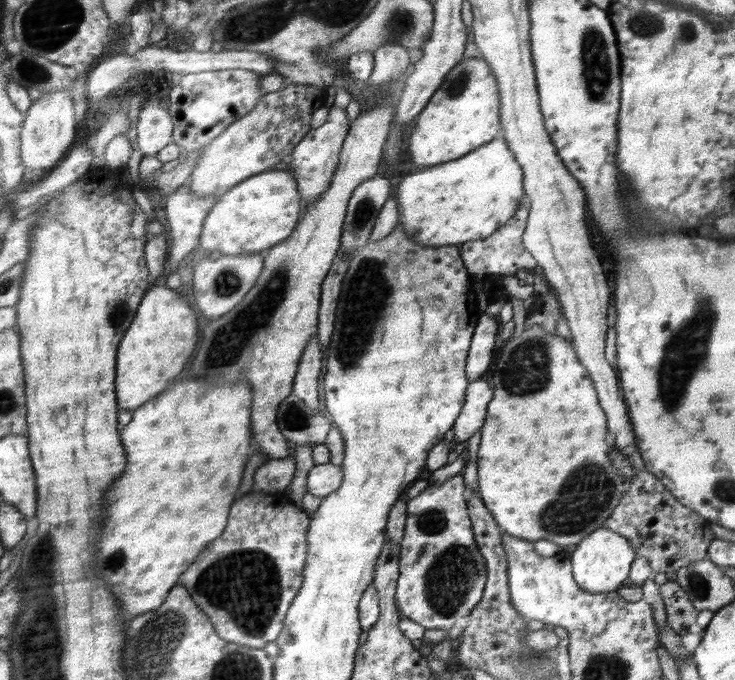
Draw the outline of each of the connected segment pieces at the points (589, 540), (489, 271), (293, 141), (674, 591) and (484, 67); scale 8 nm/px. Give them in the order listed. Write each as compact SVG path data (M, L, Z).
M598 528L577 544L571 553L573 562L573 578L581 589L592 593L616 591L628 578L630 566L633 566L634 552L628 546L628 539L621 533L609 528Z
M522 200L521 206L509 222L494 231L494 234L486 237L463 243L459 245L461 249L461 258L465 261L465 265L469 268L472 276L475 276L477 290L480 292L483 281L491 275L504 276L506 274L515 275L519 269L538 269L536 260L524 249L522 244L522 235L526 230L528 215L530 212L530 202Z
M286 83L282 89L262 95L252 111L232 122L208 146L202 149L186 185L200 196L216 195L216 200L248 176L270 170L312 130L314 111L325 99L325 88L318 85Z
M677 580L666 581L659 589L667 625L681 636L682 646L692 654L700 644L715 611L696 610Z
M464 57L420 112L405 145L414 164L436 166L490 143L501 132L501 126L501 96L493 69L484 58Z

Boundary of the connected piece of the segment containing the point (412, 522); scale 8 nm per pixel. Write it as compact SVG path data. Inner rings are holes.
M460 473L442 484L431 484L424 492L407 500L397 601L402 616L426 629L449 630L458 618L470 615L484 596L488 572L469 520L466 491L468 486Z

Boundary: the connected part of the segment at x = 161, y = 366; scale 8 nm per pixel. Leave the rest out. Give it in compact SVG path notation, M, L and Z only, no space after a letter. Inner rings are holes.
M164 283L146 292L137 312L138 320L134 320L130 332L126 332L126 340L122 340L122 348L118 348L118 408L122 410L136 410L140 404L166 390L170 380L182 372L184 364L192 356L192 350L196 346L194 342L198 342L198 326L194 312L182 298L178 298L170 288L166 288Z

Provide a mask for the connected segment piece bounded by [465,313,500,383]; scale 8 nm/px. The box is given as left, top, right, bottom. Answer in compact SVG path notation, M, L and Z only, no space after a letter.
M485 313L477 330L472 336L472 346L466 361L465 374L470 383L480 380L492 362L492 352L499 332L498 318L488 317Z

